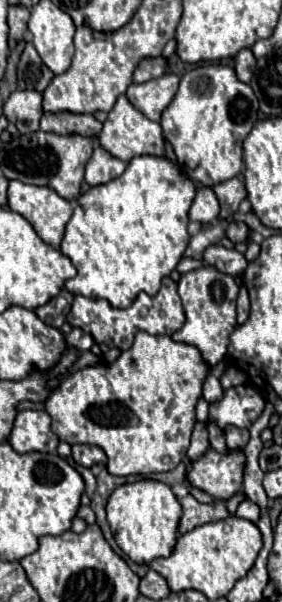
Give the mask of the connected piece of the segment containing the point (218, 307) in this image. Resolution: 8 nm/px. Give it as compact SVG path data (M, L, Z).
M203 266L197 270L191 270L187 274L181 274L179 280L179 296L185 308L185 324L179 328L171 338L175 342L191 344L197 350L201 350L203 362L213 368L217 362L221 362L227 354L229 346L229 334L235 328L235 300L239 294L239 284L233 276L219 272L213 266Z

